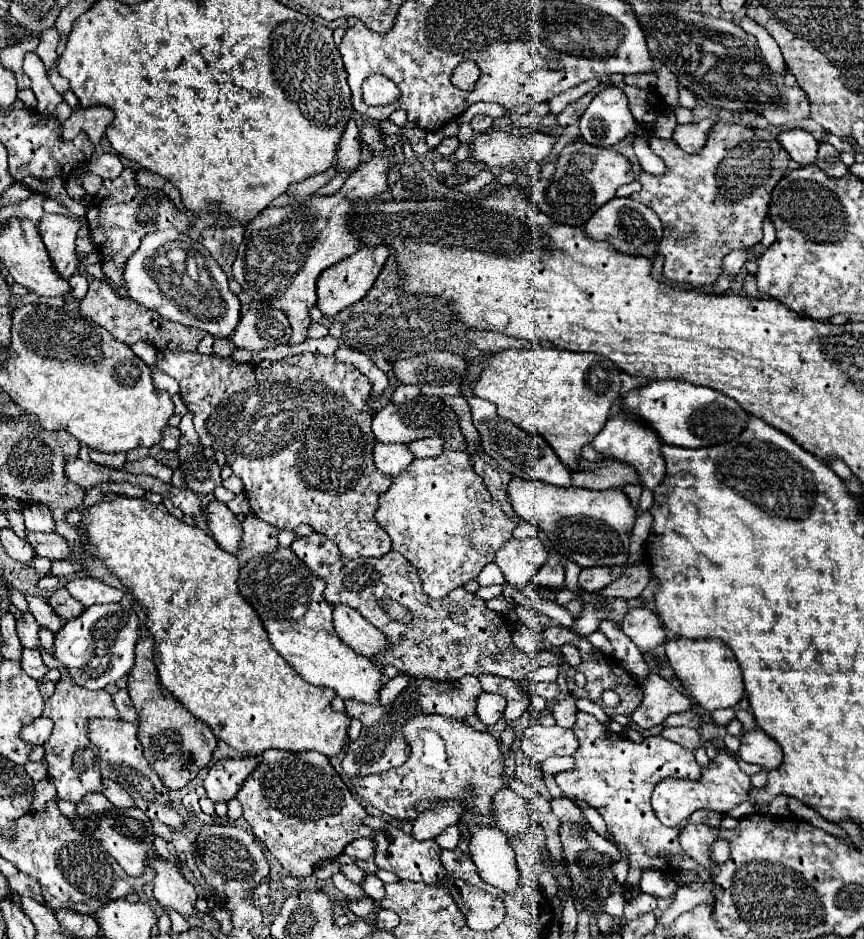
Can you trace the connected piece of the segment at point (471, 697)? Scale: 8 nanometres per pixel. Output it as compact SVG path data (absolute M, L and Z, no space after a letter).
M465 675L457 683L415 677L387 707L357 703L355 699L345 699L345 711L363 723L359 739L351 741L345 751L345 759L341 763L345 773L349 777L365 777L365 775L373 775L373 773L383 773L391 767L405 763L405 759L409 757L409 743L405 743L405 737L401 737L401 731L403 731L403 725L407 723L407 719L411 719L419 711L425 715L441 713L445 717L455 717L455 719L465 721L467 717L475 715L477 695L481 695L481 693L483 693L483 689L479 685L479 679L473 675Z

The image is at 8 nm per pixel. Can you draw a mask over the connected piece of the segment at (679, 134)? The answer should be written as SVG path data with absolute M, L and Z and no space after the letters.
M701 119L689 125L677 125L673 131L673 141L687 153L697 153L707 141L707 131L713 127L713 119Z

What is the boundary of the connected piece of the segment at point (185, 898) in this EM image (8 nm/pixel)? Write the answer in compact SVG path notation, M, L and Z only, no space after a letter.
M155 861L153 867L157 871L153 881L153 895L159 905L177 911L183 917L191 917L197 903L195 887L185 881L179 869L169 861Z

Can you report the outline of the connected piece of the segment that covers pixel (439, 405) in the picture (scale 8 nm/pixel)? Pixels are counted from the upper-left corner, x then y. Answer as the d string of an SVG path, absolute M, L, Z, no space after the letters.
M419 395L417 399L409 401L409 403L401 403L401 407L397 407L395 403L387 403L375 417L373 417L373 435L377 441L381 443L413 443L417 439L423 439L423 437L449 437L453 433L459 431L459 415L449 407L445 405L443 399L439 397L433 397L433 395Z

